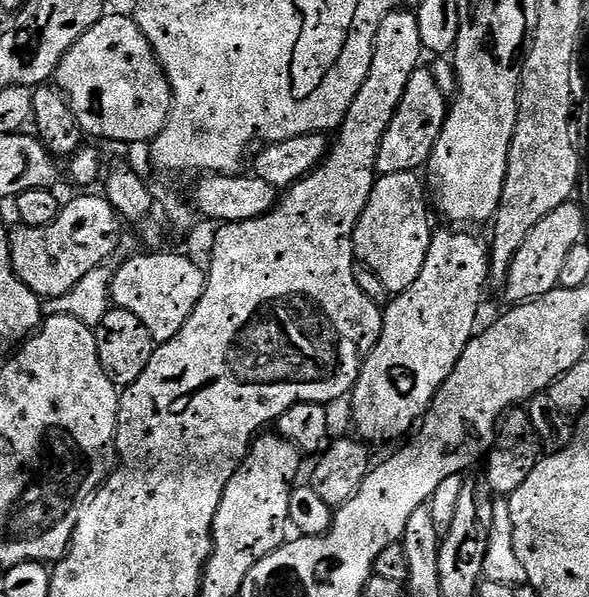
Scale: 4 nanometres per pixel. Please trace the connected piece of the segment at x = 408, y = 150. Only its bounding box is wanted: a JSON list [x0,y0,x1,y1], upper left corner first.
[377,68,449,175]

